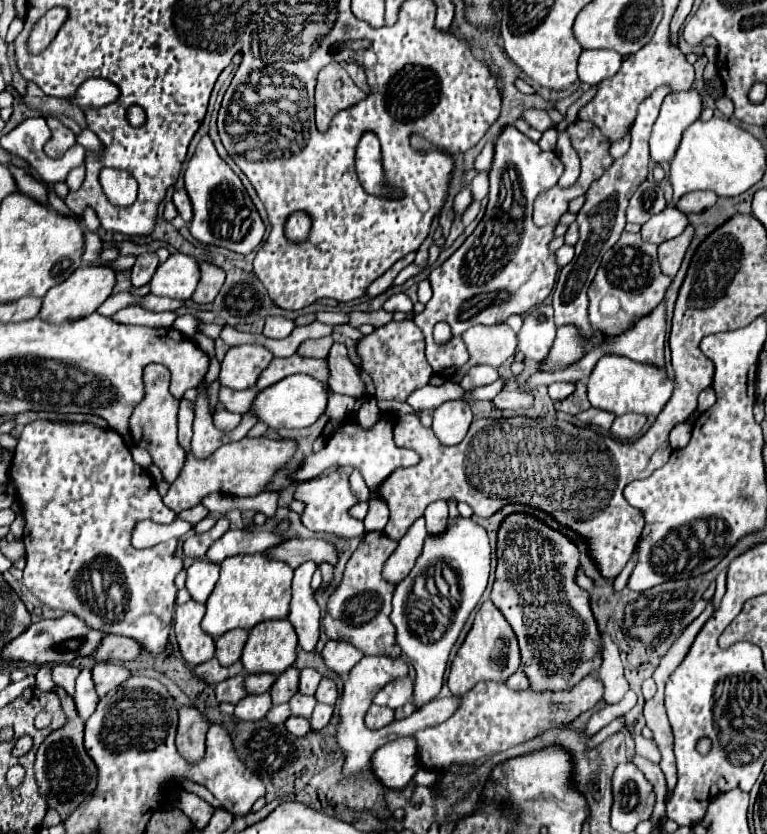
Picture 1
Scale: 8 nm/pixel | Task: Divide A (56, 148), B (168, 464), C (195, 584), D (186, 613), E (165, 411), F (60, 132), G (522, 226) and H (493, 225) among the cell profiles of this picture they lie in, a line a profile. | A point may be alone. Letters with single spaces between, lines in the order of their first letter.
A F
B E
C
D
G H

